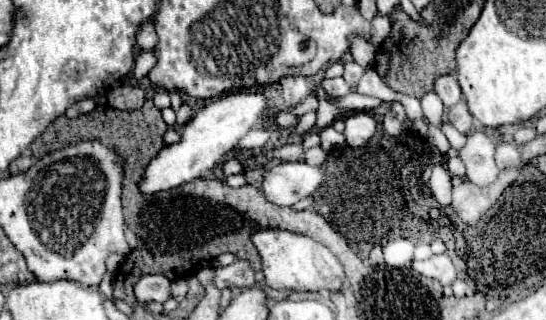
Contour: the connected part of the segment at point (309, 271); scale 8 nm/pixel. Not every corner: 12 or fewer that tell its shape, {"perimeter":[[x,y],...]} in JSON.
{"perimeter":[[253,233],[269,287],[341,291],[343,267],[315,239]]}

